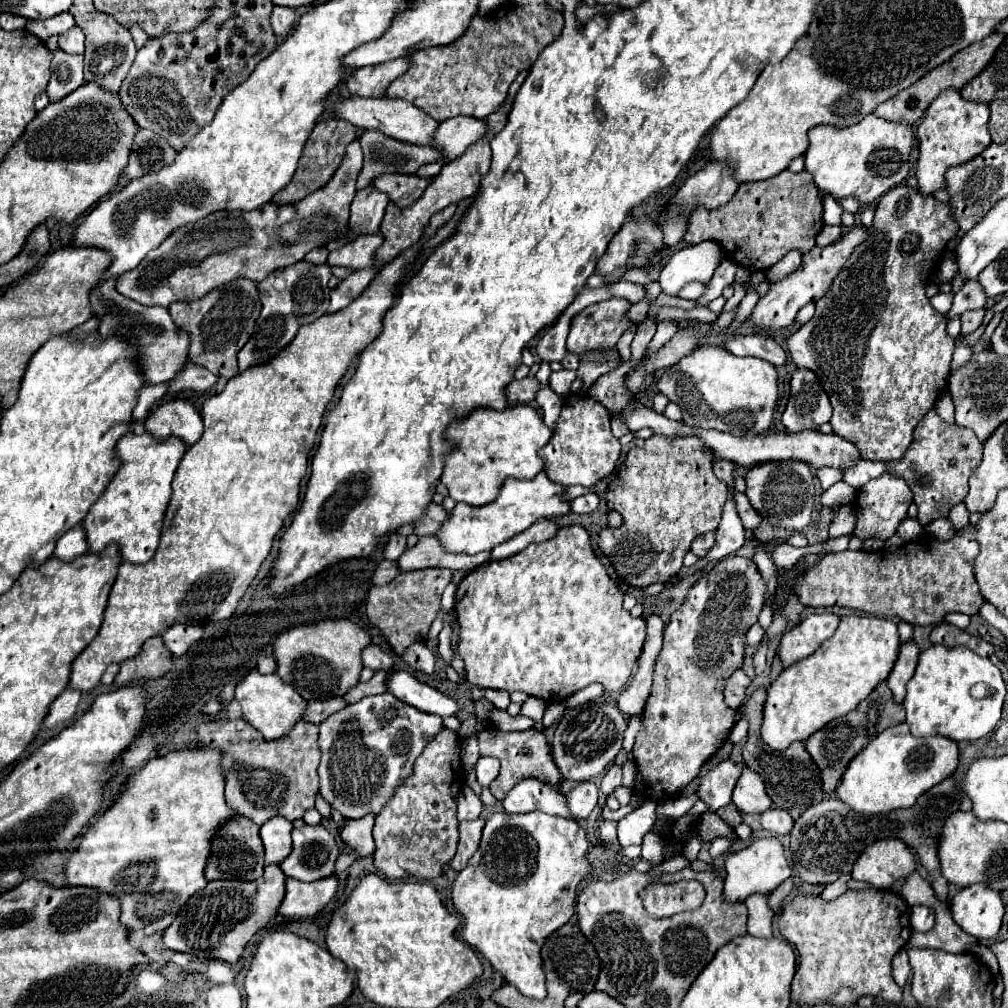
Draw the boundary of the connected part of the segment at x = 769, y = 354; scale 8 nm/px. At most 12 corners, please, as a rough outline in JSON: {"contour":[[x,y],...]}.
{"contour":[[762,334],[734,336],[724,346],[734,356],[758,356],[774,366],[784,350]]}

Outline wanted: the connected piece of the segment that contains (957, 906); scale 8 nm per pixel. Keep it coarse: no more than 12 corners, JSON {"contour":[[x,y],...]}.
{"contour":[[972,884],[950,902],[954,922],[978,940],[994,938],[1000,892]]}

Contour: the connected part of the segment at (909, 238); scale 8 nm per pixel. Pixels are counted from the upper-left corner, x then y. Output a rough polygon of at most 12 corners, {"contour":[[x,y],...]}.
{"contour":[[906,186],[788,340],[864,460],[904,456],[954,338],[958,228]]}

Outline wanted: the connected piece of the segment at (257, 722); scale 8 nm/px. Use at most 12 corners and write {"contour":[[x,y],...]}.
{"contour":[[248,670],[234,700],[266,740],[286,734],[306,700],[276,674]]}

